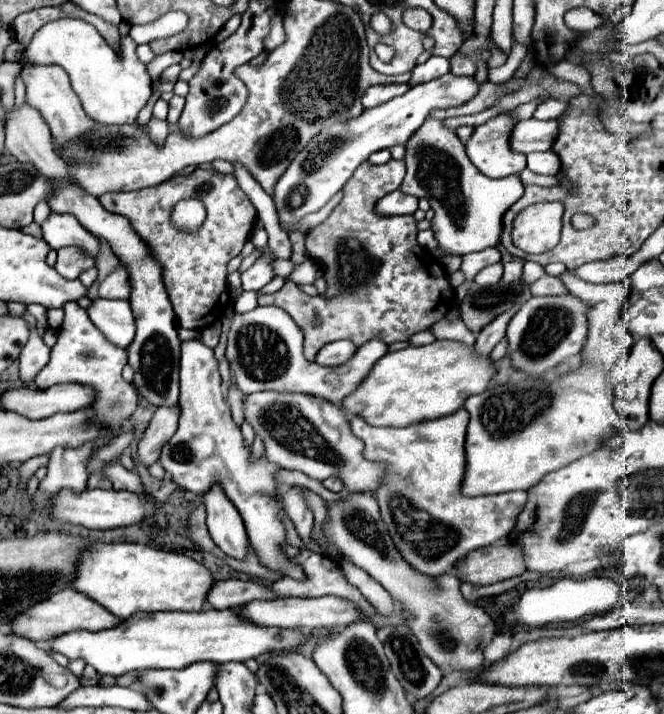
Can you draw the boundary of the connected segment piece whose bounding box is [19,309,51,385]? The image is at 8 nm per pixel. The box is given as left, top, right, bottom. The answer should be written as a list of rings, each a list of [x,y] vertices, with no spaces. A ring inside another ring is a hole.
[[[27,309],[23,313],[23,319],[27,321],[31,337],[19,355],[19,361],[21,361],[21,377],[19,379],[23,385],[29,385],[29,383],[33,383],[35,373],[39,373],[49,363],[51,349],[43,343],[43,337],[37,333],[37,321]]]

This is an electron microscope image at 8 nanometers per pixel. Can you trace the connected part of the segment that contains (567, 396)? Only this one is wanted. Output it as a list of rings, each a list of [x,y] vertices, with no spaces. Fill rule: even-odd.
[[[563,271],[559,277],[567,291],[593,305],[587,315],[589,339],[581,351],[583,363],[567,375],[497,385],[465,401],[471,421],[465,443],[467,473],[461,491],[469,497],[529,489],[543,475],[593,453],[605,439],[623,431],[623,419],[613,409],[607,379],[619,359],[633,347],[623,317],[619,317],[627,285],[623,281],[593,285],[573,275],[573,271]]]

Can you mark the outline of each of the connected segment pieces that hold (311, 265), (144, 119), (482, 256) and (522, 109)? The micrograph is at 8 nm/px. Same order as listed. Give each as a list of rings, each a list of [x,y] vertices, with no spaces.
[[[309,257],[305,263],[301,263],[293,269],[293,273],[287,277],[287,281],[295,283],[295,285],[305,285],[305,283],[315,283],[317,277],[323,277],[323,269],[315,259]]]
[[[157,91],[153,93],[153,97],[149,99],[147,105],[139,112],[139,115],[136,119],[136,122],[141,126],[146,126],[152,117],[152,110],[155,105],[155,101],[159,99],[159,95],[157,95]]]
[[[489,247],[489,249],[477,251],[477,253],[465,255],[465,257],[463,257],[463,265],[461,265],[461,271],[463,271],[463,275],[465,275],[465,281],[463,281],[463,285],[459,285],[459,287],[455,289],[457,299],[461,301],[461,299],[467,295],[467,291],[469,291],[475,275],[477,275],[483,267],[489,267],[489,265],[499,263],[499,261],[501,261],[501,253],[499,253],[495,247]]]
[[[531,101],[531,103],[525,103],[525,105],[519,105],[513,113],[515,113],[515,117],[519,119],[519,121],[523,121],[523,119],[529,119],[529,117],[533,117],[533,111],[535,111],[535,107],[539,105],[541,101]]]

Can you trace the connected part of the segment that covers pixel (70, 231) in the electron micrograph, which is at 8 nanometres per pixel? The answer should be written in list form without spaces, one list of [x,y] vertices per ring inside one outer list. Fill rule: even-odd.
[[[51,213],[43,221],[43,239],[53,247],[59,249],[61,245],[79,245],[87,249],[93,257],[99,253],[99,241],[93,233],[89,233],[75,217],[69,213]]]

